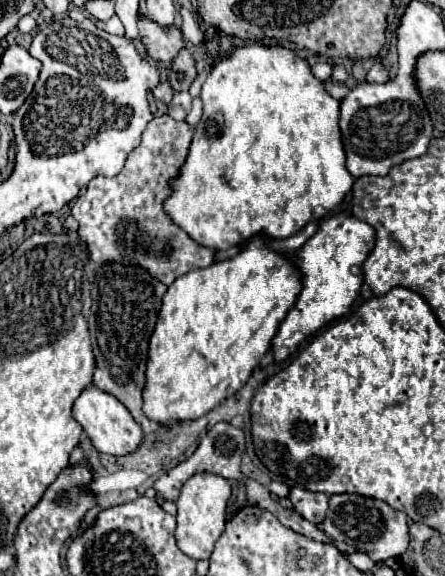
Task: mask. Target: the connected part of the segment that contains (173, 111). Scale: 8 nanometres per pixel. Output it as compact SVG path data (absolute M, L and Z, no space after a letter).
M174 93L172 101L168 103L168 115L176 121L182 121L186 117L186 113L192 107L192 97L190 93Z

